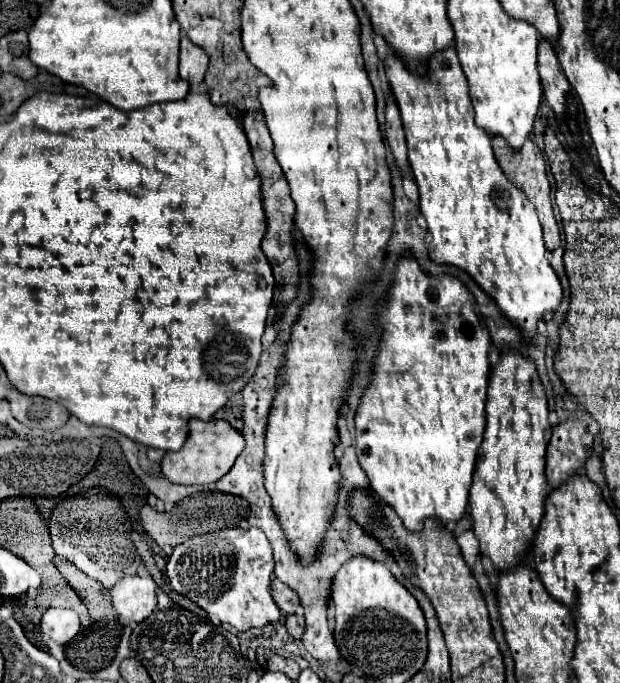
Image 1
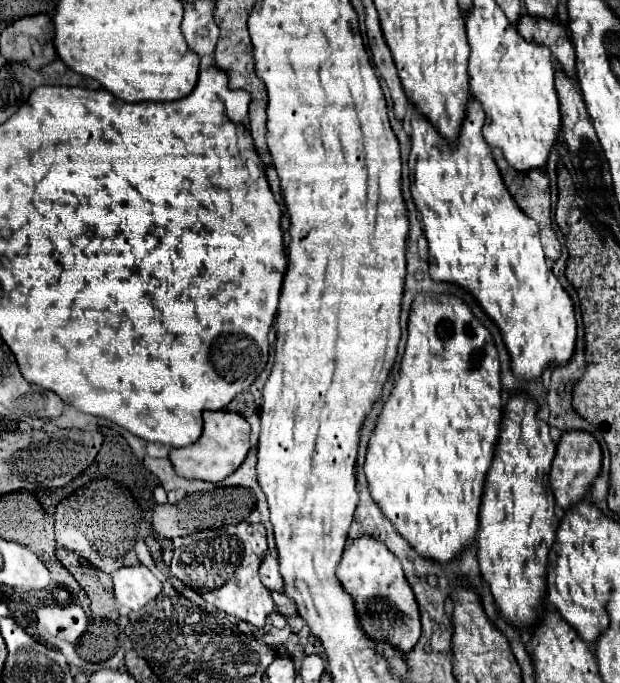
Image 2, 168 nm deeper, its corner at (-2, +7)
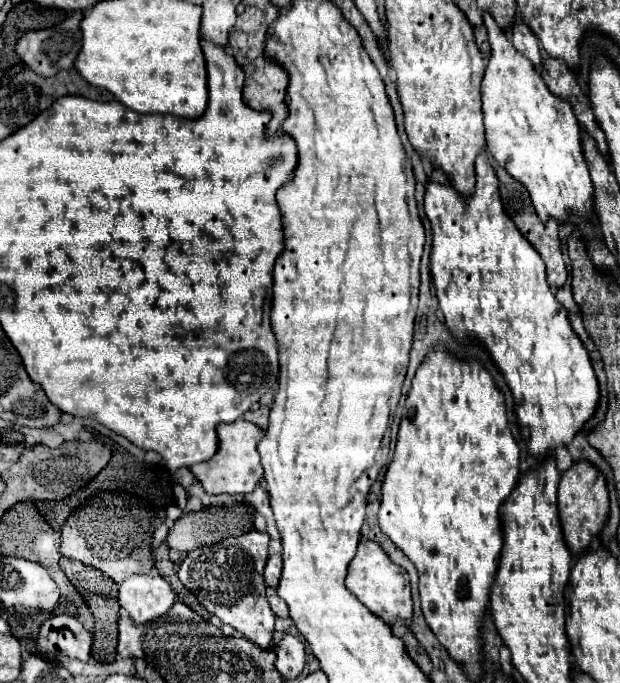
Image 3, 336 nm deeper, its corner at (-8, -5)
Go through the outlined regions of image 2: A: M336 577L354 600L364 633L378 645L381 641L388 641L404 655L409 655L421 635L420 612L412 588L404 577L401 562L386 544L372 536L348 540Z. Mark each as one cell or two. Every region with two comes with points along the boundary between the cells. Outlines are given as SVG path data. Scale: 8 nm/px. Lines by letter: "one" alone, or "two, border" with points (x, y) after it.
A: one

